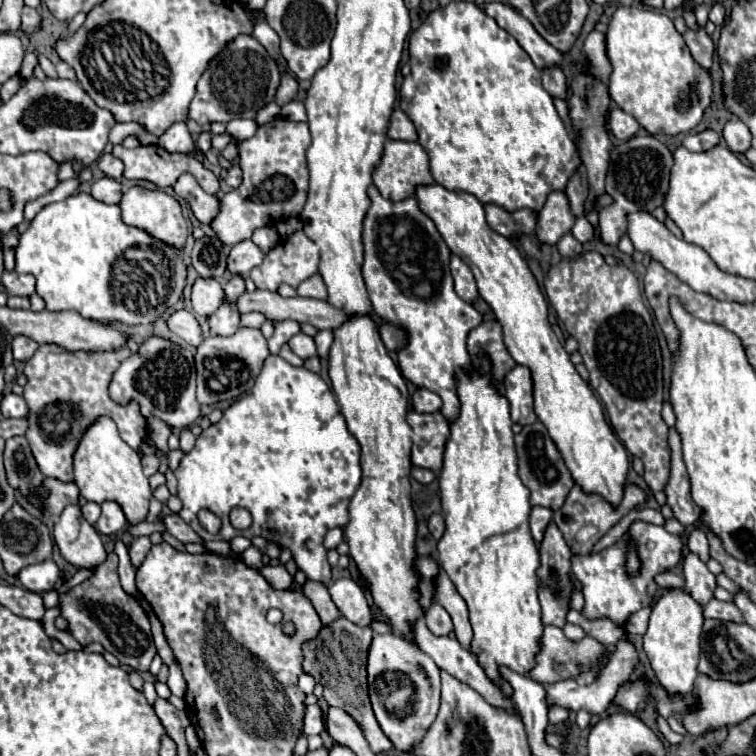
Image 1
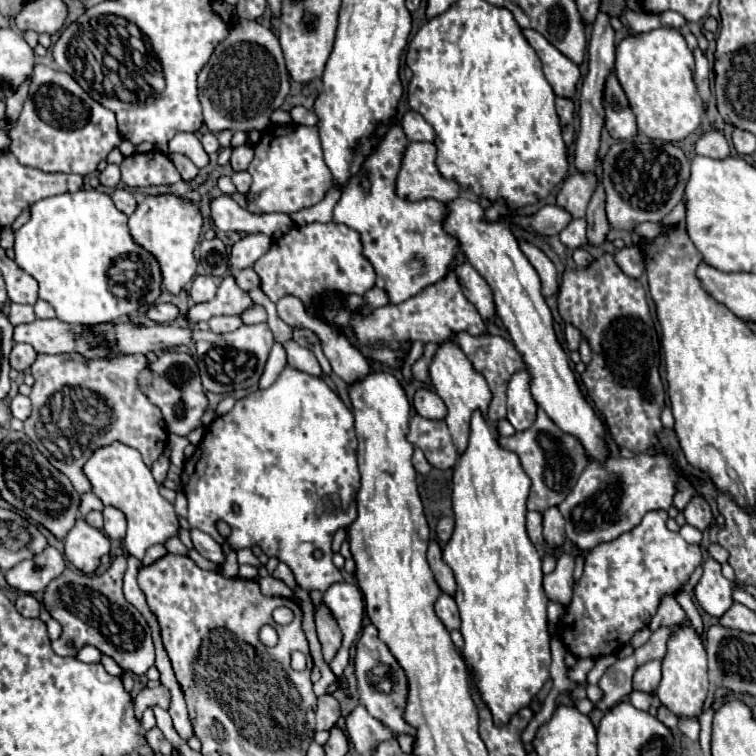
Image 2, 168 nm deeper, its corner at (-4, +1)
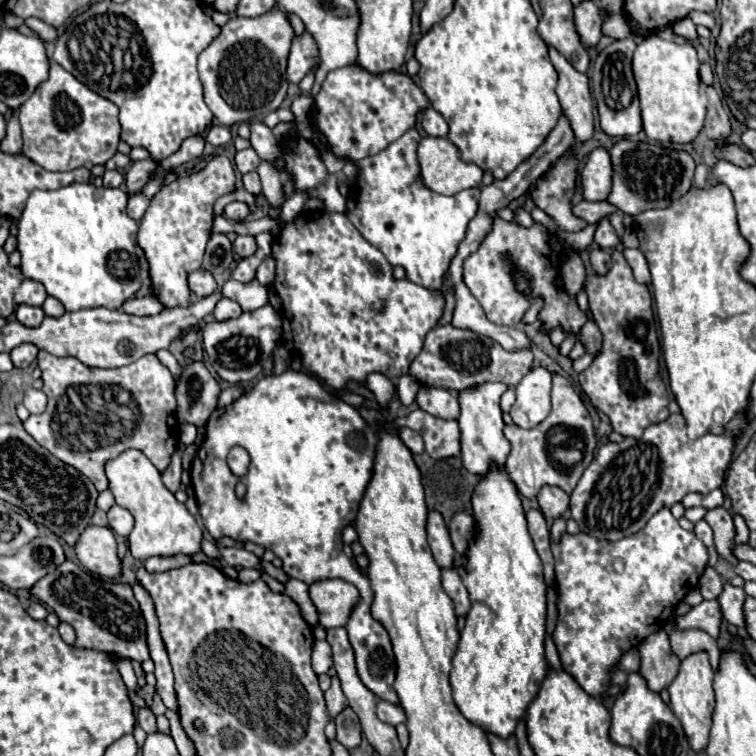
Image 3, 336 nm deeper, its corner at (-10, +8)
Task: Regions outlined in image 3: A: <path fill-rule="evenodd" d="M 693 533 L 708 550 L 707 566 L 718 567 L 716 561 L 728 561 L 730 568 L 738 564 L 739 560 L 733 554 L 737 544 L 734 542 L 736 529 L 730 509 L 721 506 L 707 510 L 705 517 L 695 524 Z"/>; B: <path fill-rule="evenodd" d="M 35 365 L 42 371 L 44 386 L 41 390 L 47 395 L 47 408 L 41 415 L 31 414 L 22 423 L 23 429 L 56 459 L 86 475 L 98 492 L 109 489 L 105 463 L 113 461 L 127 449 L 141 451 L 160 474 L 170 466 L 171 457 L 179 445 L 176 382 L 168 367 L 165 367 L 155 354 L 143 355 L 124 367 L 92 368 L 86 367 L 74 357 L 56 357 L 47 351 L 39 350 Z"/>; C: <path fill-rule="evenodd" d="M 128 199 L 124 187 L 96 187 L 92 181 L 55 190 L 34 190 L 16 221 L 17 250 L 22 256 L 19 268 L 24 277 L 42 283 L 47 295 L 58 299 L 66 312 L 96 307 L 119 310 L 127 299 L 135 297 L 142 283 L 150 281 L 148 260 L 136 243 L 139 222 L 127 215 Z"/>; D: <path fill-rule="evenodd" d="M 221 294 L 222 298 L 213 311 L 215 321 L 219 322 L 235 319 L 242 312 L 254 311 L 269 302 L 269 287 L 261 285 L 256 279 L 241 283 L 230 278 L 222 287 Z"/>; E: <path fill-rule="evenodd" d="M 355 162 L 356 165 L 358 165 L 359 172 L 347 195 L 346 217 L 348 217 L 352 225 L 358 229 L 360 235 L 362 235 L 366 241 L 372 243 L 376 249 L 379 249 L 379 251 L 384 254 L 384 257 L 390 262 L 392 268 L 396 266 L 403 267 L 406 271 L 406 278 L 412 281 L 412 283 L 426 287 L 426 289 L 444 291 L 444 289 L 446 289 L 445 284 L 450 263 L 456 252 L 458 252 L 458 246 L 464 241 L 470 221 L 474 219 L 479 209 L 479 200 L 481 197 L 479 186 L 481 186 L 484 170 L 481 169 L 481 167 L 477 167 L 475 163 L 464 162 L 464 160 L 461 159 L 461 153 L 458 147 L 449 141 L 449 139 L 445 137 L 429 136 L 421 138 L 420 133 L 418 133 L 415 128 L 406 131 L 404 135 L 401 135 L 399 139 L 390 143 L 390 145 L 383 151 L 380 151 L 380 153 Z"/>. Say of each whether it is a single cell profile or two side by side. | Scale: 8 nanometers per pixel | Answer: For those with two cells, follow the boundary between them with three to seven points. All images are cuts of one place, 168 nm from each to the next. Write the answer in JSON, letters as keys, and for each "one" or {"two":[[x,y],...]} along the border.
{"A":{"two":[[704,518],[712,530],[716,555],[720,560]]},"B":"one","C":"one","D":{"two":[[222,296],[231,298],[243,311]]},"E":{"two":[[421,138],[416,148],[416,160],[425,186],[446,195],[478,187]]}}

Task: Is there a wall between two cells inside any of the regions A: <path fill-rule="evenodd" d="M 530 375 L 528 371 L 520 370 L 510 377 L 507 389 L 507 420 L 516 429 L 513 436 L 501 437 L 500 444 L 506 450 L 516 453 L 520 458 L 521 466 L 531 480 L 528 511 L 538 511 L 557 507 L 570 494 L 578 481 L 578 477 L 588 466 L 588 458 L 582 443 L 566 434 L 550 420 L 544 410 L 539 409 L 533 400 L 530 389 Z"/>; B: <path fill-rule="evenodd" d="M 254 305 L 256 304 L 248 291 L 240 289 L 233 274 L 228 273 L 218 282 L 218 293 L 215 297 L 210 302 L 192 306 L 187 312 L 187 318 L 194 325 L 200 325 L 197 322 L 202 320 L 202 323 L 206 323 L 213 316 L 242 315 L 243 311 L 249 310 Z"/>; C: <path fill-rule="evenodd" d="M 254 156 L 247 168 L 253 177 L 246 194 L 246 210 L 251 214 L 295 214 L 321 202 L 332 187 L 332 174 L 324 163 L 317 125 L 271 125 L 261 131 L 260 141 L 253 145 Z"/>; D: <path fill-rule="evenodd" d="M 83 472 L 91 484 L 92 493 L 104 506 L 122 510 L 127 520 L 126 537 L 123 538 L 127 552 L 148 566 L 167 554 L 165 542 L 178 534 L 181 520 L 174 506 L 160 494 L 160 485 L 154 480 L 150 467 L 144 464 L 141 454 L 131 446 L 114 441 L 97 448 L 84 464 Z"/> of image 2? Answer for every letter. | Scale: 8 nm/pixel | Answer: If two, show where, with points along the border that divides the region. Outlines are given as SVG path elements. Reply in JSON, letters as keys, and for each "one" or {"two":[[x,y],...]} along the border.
{"A":{"two":[[539,409],[533,422],[526,429],[517,431]]},"B":"one","C":"one","D":{"two":[[163,545],[161,543],[152,544],[145,551],[141,561]]}}

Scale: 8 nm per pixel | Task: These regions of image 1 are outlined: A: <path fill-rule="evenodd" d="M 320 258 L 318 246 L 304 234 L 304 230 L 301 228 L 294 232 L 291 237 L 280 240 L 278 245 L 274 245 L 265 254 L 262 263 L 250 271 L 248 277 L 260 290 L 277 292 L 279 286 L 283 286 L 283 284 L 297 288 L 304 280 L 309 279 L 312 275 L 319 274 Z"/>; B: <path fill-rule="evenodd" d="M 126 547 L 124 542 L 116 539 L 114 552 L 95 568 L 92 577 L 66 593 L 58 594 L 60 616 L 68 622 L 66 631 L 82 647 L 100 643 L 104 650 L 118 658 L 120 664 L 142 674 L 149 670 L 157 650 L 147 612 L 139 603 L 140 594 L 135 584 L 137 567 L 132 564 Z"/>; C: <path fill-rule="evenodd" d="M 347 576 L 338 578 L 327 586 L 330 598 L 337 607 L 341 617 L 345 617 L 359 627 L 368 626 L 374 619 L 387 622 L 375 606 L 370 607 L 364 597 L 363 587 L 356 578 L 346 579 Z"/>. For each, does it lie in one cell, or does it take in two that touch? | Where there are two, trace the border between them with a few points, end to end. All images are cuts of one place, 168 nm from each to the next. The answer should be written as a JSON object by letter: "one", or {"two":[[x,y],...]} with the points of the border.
{"A":"one","B":{"two":[[115,551],[118,557],[117,576],[119,585],[126,593],[137,597]]},"C":"one"}

